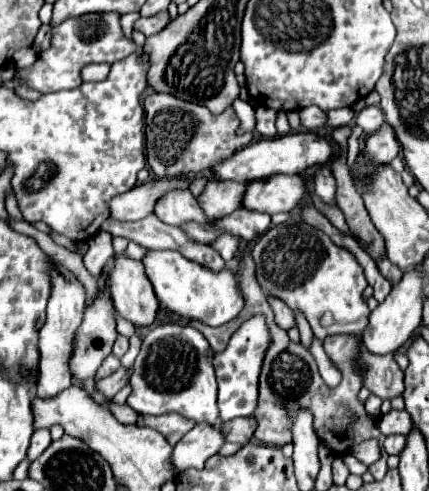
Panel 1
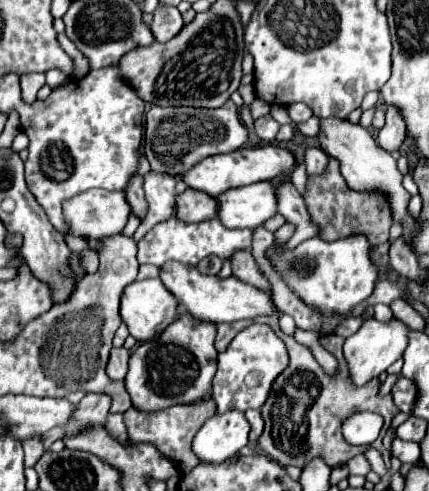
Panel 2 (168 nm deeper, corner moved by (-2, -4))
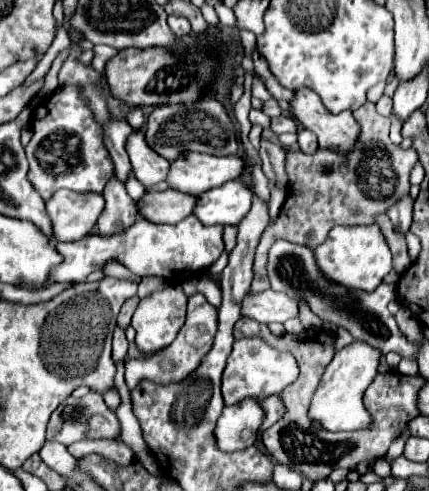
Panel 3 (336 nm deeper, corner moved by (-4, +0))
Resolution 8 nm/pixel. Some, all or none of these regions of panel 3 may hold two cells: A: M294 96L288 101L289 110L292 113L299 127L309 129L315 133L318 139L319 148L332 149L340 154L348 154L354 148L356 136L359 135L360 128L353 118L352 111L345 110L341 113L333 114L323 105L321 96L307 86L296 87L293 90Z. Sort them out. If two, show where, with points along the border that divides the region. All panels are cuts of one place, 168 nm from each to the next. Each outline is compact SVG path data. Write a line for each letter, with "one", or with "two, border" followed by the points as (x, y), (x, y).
A: one

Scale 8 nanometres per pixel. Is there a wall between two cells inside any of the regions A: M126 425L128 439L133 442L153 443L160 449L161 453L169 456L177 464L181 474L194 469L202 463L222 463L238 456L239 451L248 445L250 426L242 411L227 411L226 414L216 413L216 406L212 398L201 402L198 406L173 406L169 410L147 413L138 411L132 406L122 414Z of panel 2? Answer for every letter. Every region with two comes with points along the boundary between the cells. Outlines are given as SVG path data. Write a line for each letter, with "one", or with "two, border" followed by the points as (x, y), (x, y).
A: two, border (216, 413), (213, 413), (203, 423), (191, 440), (191, 450), (202, 462)

